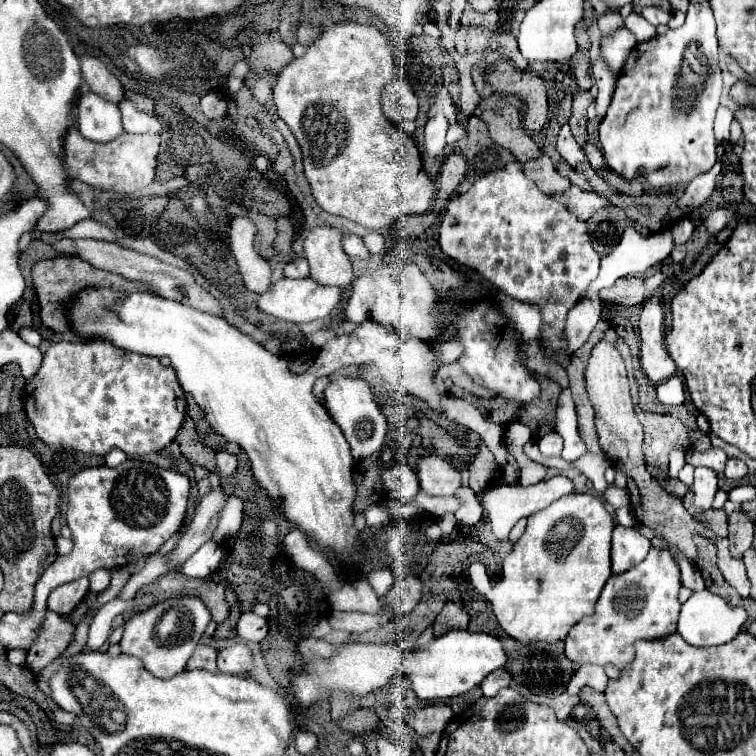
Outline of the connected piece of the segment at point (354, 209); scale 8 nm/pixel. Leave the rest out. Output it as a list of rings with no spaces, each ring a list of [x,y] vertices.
[[[338,22],[338,24],[332,24],[328,30],[324,30],[320,34],[320,38],[306,50],[306,54],[302,58],[294,58],[280,74],[278,74],[278,82],[274,86],[274,104],[276,104],[276,110],[280,114],[280,118],[288,124],[288,128],[292,130],[292,134],[296,136],[298,144],[300,144],[300,150],[302,150],[302,162],[304,162],[304,176],[310,184],[310,190],[312,190],[312,198],[316,200],[316,204],[324,210],[324,212],[330,212],[330,214],[336,214],[336,216],[342,216],[342,218],[348,218],[348,220],[354,220],[370,230],[392,230],[394,224],[410,214],[424,214],[432,208],[432,200],[436,196],[436,186],[434,182],[424,174],[422,170],[422,160],[420,160],[420,154],[418,154],[418,148],[414,144],[414,140],[402,132],[398,126],[394,126],[392,122],[386,120],[384,112],[382,112],[382,106],[380,106],[380,90],[382,86],[386,86],[388,82],[392,82],[397,77],[398,67],[394,62],[394,46],[390,42],[390,38],[380,32],[376,26],[368,26],[368,24],[358,24],[358,22]]]

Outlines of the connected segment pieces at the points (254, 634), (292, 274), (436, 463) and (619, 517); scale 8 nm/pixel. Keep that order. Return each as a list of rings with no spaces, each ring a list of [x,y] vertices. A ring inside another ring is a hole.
[[[254,612],[242,614],[240,620],[238,620],[238,624],[236,624],[236,632],[246,642],[260,642],[266,636],[266,632],[268,632],[266,618],[256,616]]]
[[[296,258],[284,266],[284,276],[288,278],[304,278],[308,276],[308,262],[306,258]]]
[[[424,456],[418,460],[420,488],[430,496],[454,496],[462,486],[460,472],[442,456]]]
[[[630,507],[619,508],[618,510],[614,511],[614,514],[618,524],[624,527],[634,526],[636,519]]]

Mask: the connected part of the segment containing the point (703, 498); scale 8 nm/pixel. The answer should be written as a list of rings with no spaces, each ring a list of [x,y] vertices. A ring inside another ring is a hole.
[[[696,468],[694,470],[694,486],[692,486],[692,492],[696,496],[694,504],[704,510],[710,510],[716,490],[718,490],[716,472],[710,468]]]

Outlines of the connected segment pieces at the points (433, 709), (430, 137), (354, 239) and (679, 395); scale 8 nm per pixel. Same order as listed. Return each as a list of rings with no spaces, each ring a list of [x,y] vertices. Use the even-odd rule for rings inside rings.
[[[430,704],[426,708],[420,708],[414,712],[414,730],[422,736],[430,732],[442,732],[446,724],[452,720],[454,712],[446,704]]]
[[[434,116],[428,120],[426,124],[426,130],[424,130],[424,148],[426,148],[426,154],[430,158],[438,158],[442,156],[444,152],[444,146],[446,146],[446,130],[448,130],[448,122],[444,116]]]
[[[350,234],[344,240],[344,250],[348,252],[348,256],[358,258],[358,260],[368,260],[368,256],[370,256],[368,250],[366,250],[366,246],[364,246],[364,242],[362,242],[362,238],[356,236],[356,234]]]
[[[680,376],[666,378],[657,386],[656,394],[662,404],[672,404],[672,406],[684,404],[684,382],[682,382],[682,378]]]

